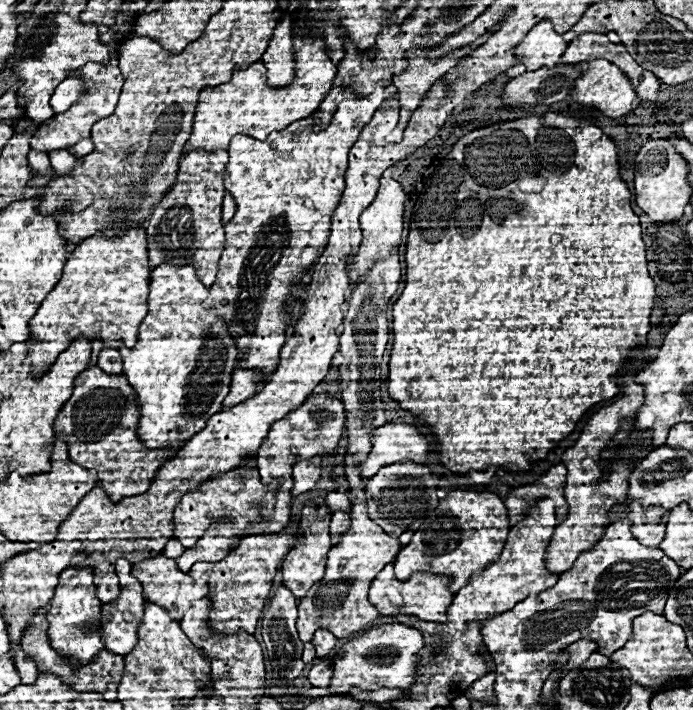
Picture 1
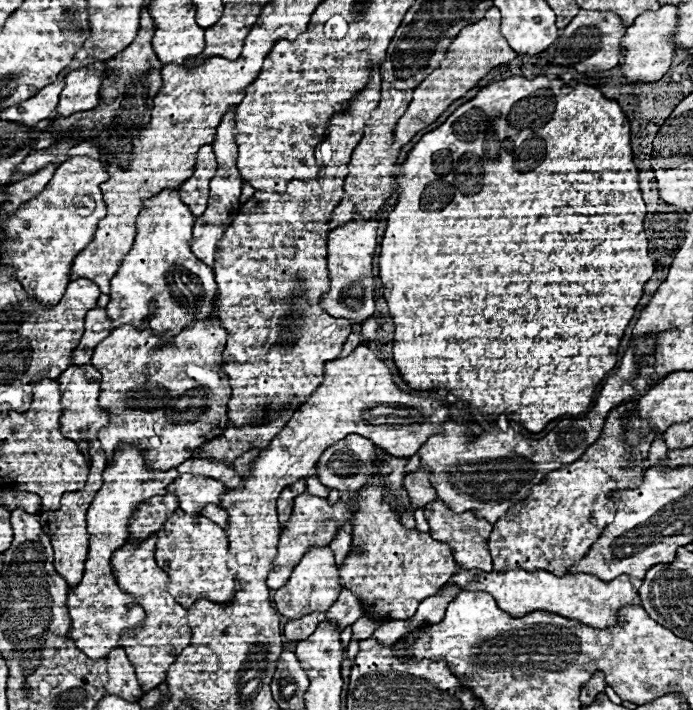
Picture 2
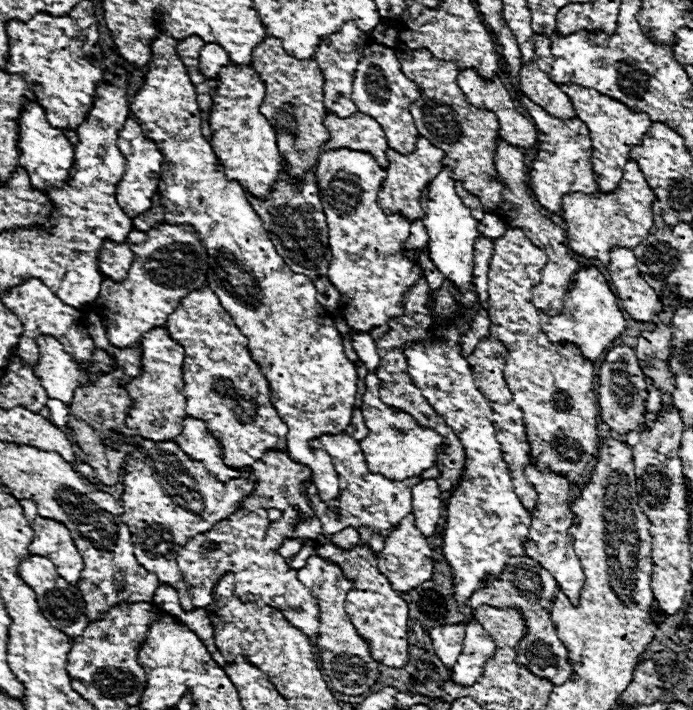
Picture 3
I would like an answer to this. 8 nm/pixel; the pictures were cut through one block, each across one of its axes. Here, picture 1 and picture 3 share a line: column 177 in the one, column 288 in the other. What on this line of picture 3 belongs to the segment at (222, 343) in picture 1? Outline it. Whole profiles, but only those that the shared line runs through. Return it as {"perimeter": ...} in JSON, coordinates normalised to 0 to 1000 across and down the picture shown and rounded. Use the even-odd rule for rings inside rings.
{"perimeter":[[[237,20],[225,23],[228,51],[219,56],[219,90],[214,93],[208,121],[188,141],[188,158],[202,172],[208,192],[225,200],[228,211],[237,217],[237,234],[227,269],[240,296],[240,313],[277,318],[286,327],[289,341],[294,341],[300,375],[309,380],[309,386],[300,386],[300,403],[306,411],[315,414],[323,437],[335,442],[341,459],[358,476],[358,493],[364,504],[369,504],[369,513],[381,513],[375,515],[375,521],[387,532],[392,572],[398,572],[404,592],[410,592],[410,597],[416,600],[416,639],[421,639],[427,651],[450,662],[450,676],[462,690],[462,701],[468,701],[468,707],[476,707],[479,701],[491,699],[488,668],[476,651],[476,642],[465,634],[450,634],[444,623],[450,617],[462,617],[462,611],[491,611],[491,606],[499,606],[499,600],[505,597],[517,535],[514,518],[496,499],[482,448],[476,448],[476,439],[470,439],[468,431],[459,428],[450,394],[418,380],[418,375],[395,352],[392,338],[387,335],[375,304],[361,290],[352,265],[343,256],[326,254],[323,234],[312,223],[303,200],[291,192],[291,158],[283,144],[283,127],[271,110],[271,96],[257,82],[257,56],[240,48],[234,23]]]}

